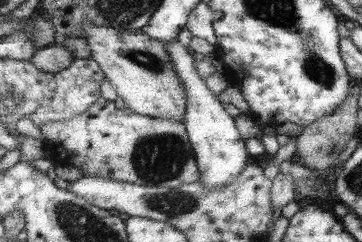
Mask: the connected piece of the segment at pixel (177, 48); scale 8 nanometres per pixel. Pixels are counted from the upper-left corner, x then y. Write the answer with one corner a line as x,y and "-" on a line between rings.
178,40
168,42
166,46
188,94
188,112
186,112
184,124
188,130
195,151
195,158
201,171
200,181
207,189
217,189
218,186
230,184
253,161
253,157
249,155
246,139
237,130
235,117
225,110
224,102
221,102
218,95
207,88
206,78
199,76
195,66
198,55
191,54
189,46
183,46

